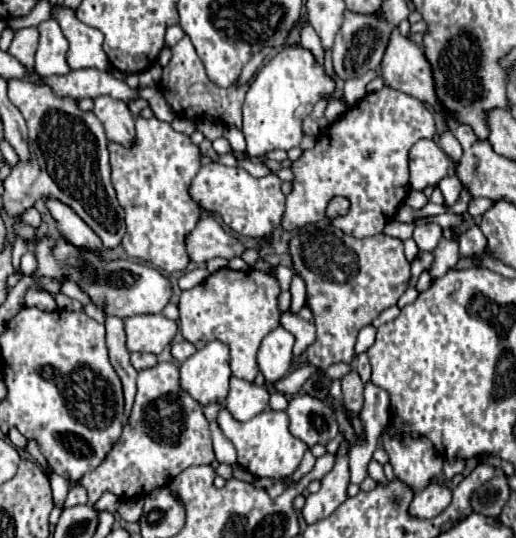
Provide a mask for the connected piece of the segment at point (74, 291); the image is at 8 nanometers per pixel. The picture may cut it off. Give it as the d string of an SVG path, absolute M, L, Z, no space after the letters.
M66 281L64 285L60 285L60 291L62 291L62 295L66 295L66 297L70 297L70 299L78 299L78 301L84 303L84 305L90 303L88 295L86 295L78 285L74 285L74 283L70 283L70 281Z

